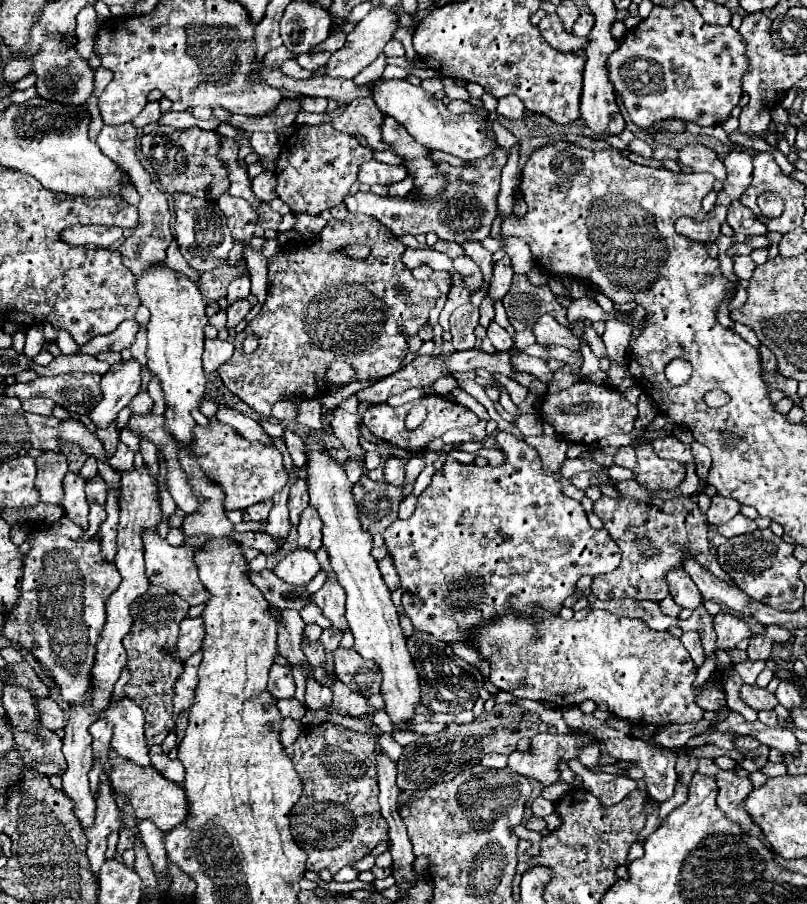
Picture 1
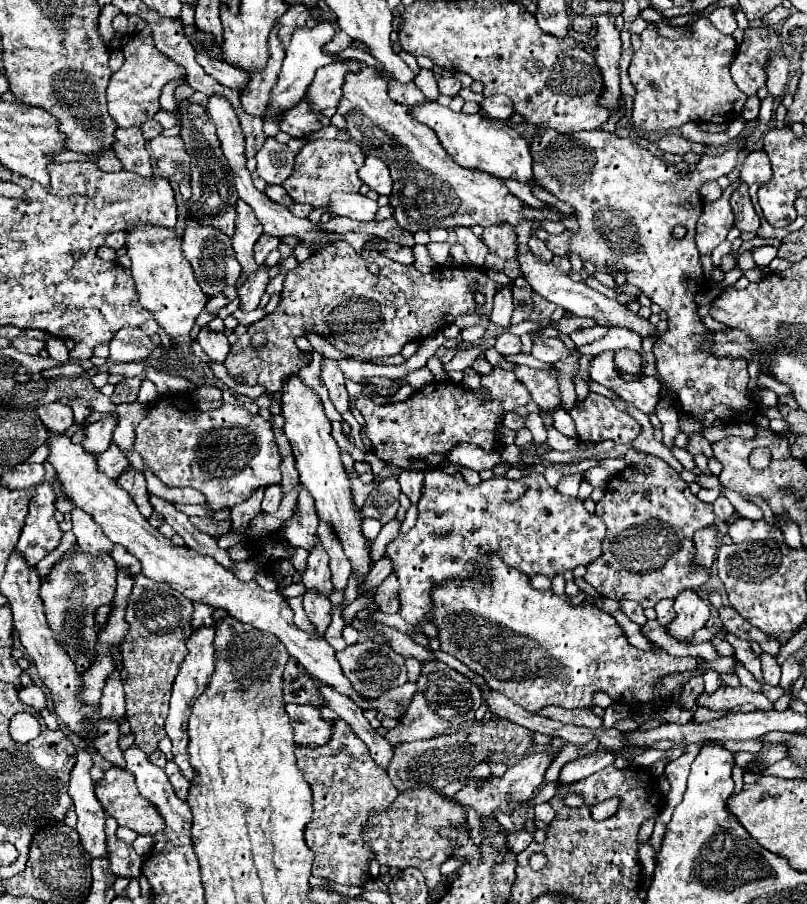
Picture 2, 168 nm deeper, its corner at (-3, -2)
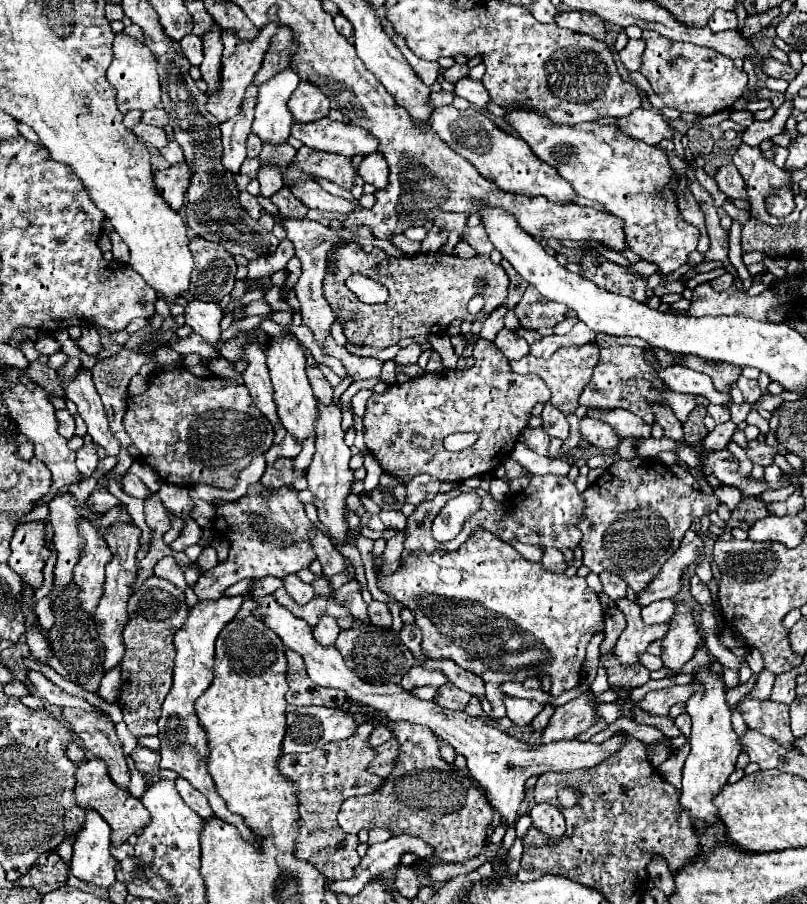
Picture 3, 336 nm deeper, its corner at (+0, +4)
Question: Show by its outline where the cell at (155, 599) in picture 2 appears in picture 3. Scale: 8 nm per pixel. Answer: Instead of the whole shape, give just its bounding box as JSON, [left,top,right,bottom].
[116,575,190,739]

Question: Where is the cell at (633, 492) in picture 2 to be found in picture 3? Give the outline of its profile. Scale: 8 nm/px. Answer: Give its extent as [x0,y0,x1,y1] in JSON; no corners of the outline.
[580,457,720,595]

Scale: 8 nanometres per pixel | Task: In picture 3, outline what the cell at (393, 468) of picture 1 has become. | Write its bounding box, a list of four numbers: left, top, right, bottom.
[406,475,456,505]

